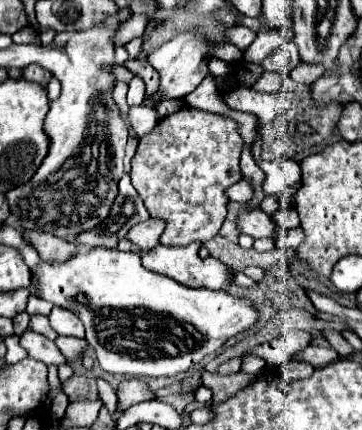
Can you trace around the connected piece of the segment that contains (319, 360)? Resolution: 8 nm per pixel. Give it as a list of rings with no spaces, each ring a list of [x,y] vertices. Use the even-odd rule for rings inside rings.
[[[310,345],[310,347],[298,351],[296,355],[290,357],[290,361],[306,361],[306,363],[310,363],[314,369],[318,369],[322,365],[328,365],[328,363],[332,363],[336,359],[338,359],[338,353],[332,347],[316,347],[316,345]]]

